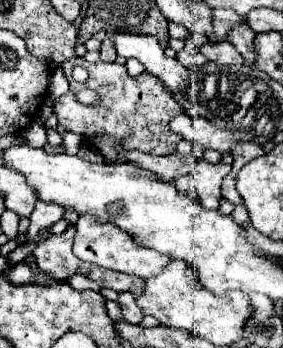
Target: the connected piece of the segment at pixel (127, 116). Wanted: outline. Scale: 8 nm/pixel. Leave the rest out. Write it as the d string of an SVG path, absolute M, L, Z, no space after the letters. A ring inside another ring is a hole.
M83 57L71 59L62 65L68 81L73 81L72 71L75 65L81 65L89 71L89 79L79 85L71 83L71 91L55 99L55 113L59 125L68 132L81 133L87 137L91 145L95 145L105 161L113 161L119 155L119 149L139 149L151 155L171 155L175 153L177 143L181 141L177 135L169 131L169 121L183 113L179 103L165 91L165 87L149 73L141 73L139 77L129 77L125 65L119 63L87 63ZM81 87L89 87L99 93L101 101L97 107L85 107L75 101L75 91Z

